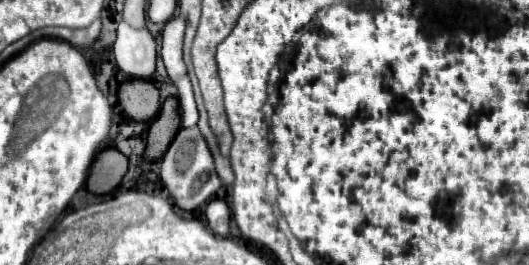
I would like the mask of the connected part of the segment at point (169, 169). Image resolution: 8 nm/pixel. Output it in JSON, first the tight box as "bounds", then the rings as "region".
{"bounds":[160,126,220,212],"region":[[[198,126],[192,128],[180,128],[180,132],[176,134],[176,138],[172,140],[170,148],[166,150],[166,154],[162,156],[162,168],[160,168],[160,176],[164,186],[170,190],[170,194],[176,200],[176,206],[192,212],[196,210],[202,202],[206,202],[210,196],[216,194],[216,190],[220,188],[220,178],[214,166],[214,158],[212,152],[202,136],[202,132],[198,130]]]}

